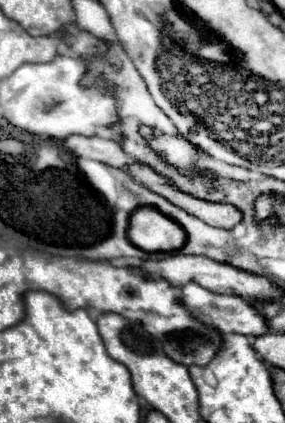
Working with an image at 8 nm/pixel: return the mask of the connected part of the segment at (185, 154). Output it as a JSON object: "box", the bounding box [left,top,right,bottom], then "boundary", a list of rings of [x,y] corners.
{"box":[140,125,212,179],"boundary":[[[140,125],[140,135],[142,139],[148,143],[148,147],[166,159],[166,163],[174,169],[182,169],[186,177],[206,177],[212,179],[212,173],[206,167],[198,165],[198,157],[200,159],[208,159],[208,153],[204,153],[202,149],[198,149],[196,145],[192,145],[188,139],[184,139],[182,135],[166,135],[166,133],[154,133],[154,129],[150,125]]]}

